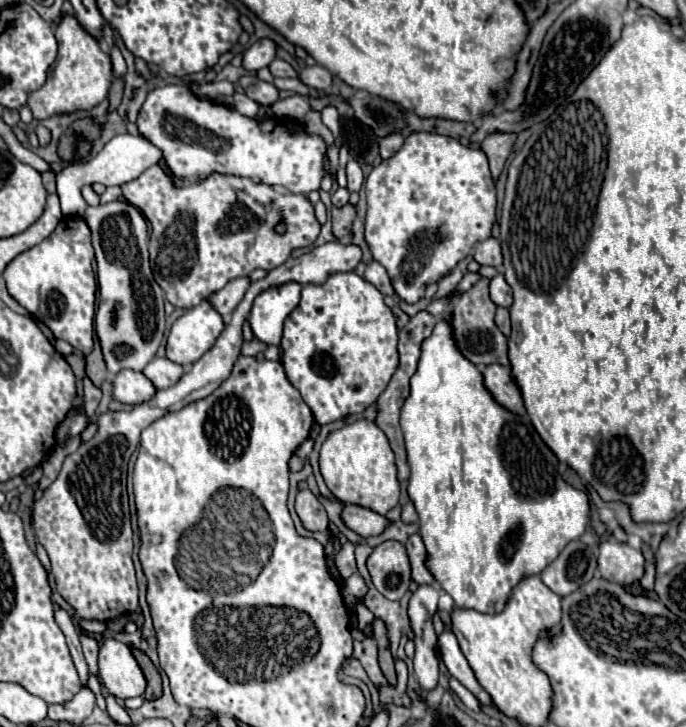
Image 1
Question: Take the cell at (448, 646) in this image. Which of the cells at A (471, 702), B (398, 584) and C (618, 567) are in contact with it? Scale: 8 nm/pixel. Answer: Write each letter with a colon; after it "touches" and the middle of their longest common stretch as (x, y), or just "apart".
A: touches (466, 688)
B: apart
C: apart

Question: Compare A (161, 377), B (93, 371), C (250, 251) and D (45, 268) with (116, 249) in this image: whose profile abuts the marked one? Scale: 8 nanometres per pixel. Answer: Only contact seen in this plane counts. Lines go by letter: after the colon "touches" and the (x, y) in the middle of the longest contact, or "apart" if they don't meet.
A: touches (148, 362)
B: touches (102, 354)
C: touches (147, 245)
D: touches (96, 304)

